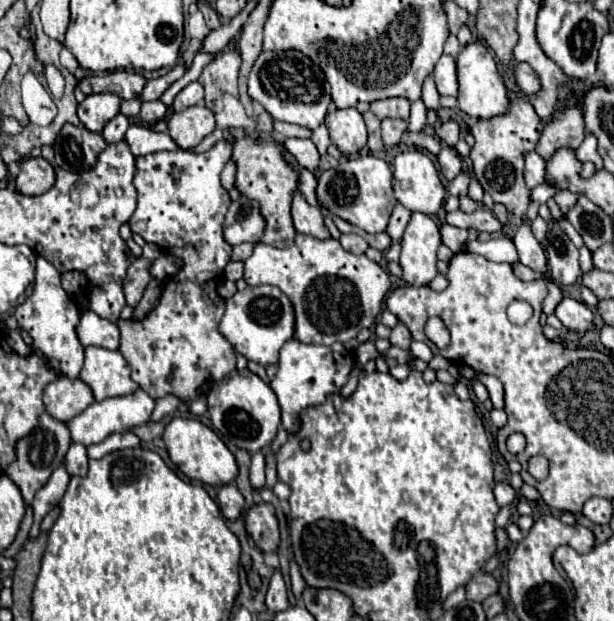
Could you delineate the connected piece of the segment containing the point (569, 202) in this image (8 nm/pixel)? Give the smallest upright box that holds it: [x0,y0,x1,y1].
[554,191,578,213]

